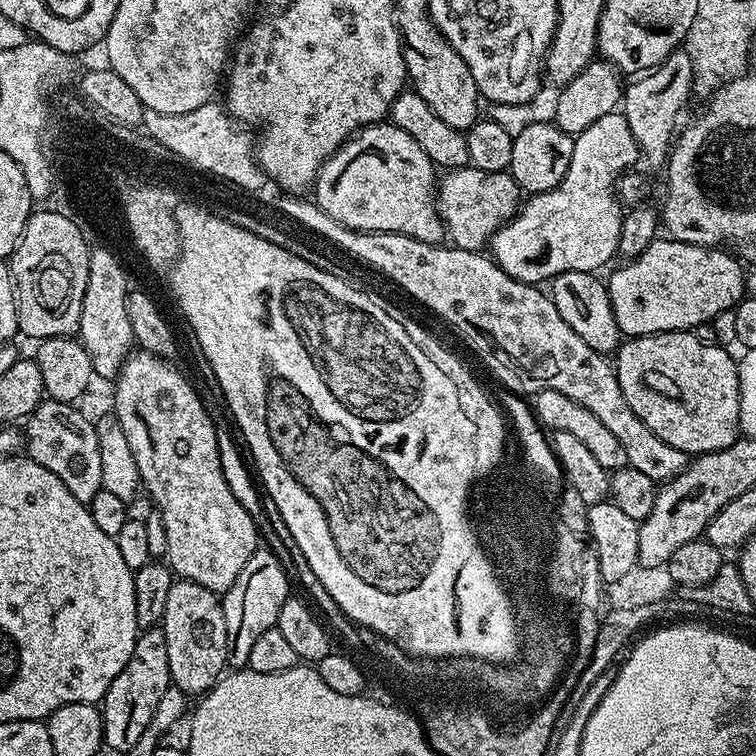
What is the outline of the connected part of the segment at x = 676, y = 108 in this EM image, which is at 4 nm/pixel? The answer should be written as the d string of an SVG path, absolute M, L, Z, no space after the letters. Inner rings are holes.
M684 50L674 51L658 67L637 75L633 80L636 81L622 92L624 117L630 126L630 134L634 134L642 160L652 168L663 169L678 132L676 119L694 93L691 60Z

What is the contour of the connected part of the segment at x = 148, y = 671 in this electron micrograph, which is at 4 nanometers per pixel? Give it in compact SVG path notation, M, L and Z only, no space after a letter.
M163 627L141 631L134 642L134 654L130 654L130 662L126 662L126 666L122 666L122 674L110 682L102 701L104 744L120 754L127 754L145 733L162 694L166 693L171 684L170 658L166 658Z

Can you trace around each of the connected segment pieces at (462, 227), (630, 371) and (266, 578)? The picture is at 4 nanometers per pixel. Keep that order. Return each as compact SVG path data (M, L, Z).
M471 166L445 171L438 180L438 207L440 219L443 220L446 236L455 247L471 252L479 252L489 247L490 241L504 224L507 224L522 203L522 190L508 172L487 172Z
M692 330L659 332L653 336L634 336L621 343L614 356L618 386L630 402L630 410L670 446L689 454L717 452L728 448L741 435L740 369L737 357L727 347L700 342Z
M264 546L257 547L256 553L242 566L242 574L230 586L228 592L223 593L224 617L226 618L226 642L228 643L227 667L240 670L247 665L250 658L250 646L261 634L266 634L276 626L278 610L282 610L282 602L290 599L288 592L288 576L280 565L280 560Z

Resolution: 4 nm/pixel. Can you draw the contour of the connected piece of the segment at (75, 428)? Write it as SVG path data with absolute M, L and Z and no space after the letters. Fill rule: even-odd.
M45 399L25 419L24 446L27 457L46 467L63 483L78 501L88 504L102 488L102 465L95 423L88 420L75 405Z

